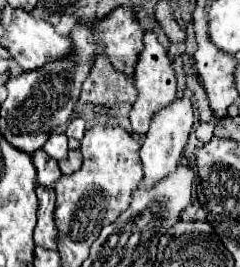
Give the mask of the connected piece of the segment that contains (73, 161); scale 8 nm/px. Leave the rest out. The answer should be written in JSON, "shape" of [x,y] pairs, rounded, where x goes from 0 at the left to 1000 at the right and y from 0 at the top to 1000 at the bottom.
{"shape":[[[317,558],[317,566],[283,566],[283,588],[267,603],[250,603],[250,640],[275,655],[275,648],[308,648],[325,625],[342,625],[342,566]]]}

